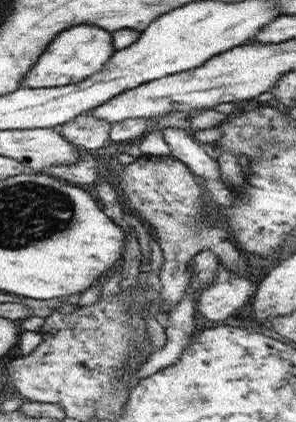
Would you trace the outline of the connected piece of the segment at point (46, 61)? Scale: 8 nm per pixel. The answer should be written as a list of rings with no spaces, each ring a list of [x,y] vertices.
[[[98,26],[73,27],[55,37],[39,56],[39,60],[21,78],[23,88],[52,88],[77,84],[81,80],[101,71],[105,62],[113,57],[113,36]]]

